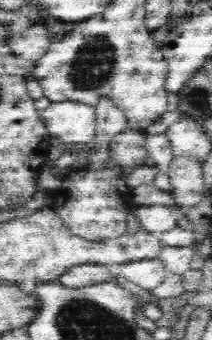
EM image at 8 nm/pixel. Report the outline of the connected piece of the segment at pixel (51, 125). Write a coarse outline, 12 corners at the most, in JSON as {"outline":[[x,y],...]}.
{"outline":[[51,103],[40,115],[52,139],[90,144],[96,110]]}

